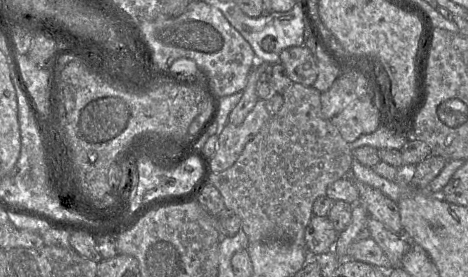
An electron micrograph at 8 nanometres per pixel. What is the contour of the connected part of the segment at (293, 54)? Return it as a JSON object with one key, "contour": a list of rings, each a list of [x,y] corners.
{"contour":[[[305,45],[282,50],[280,62],[293,83],[304,86],[313,86],[315,83],[318,75],[317,59]]]}

